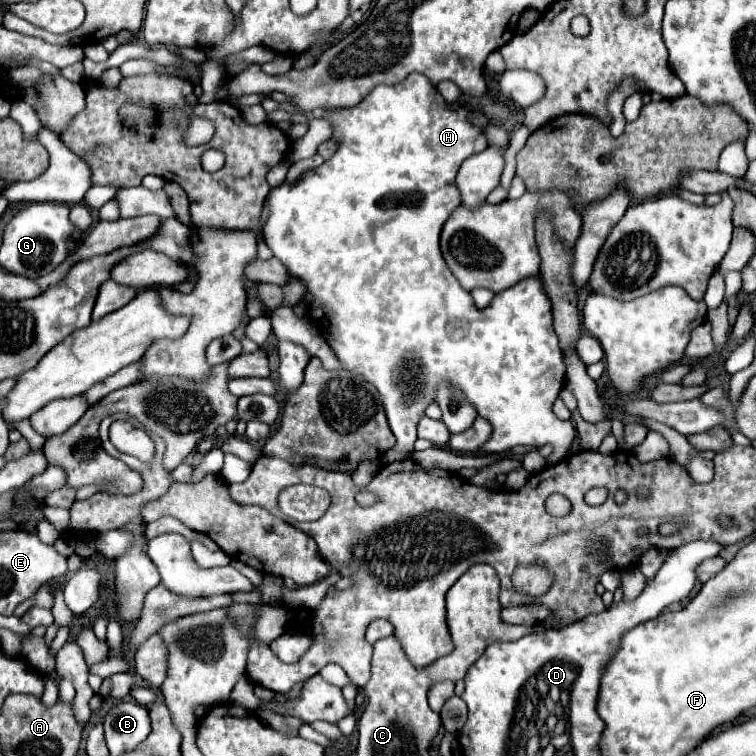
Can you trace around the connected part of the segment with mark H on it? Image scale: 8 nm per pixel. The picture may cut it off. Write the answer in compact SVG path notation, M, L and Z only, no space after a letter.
M416 72L410 74L404 82L398 82L394 86L386 86L386 84L376 86L356 108L340 108L340 110L324 112L322 118L330 122L332 138L338 140L338 150L334 152L334 156L330 160L326 160L324 164L320 164L314 170L308 170L294 184L282 182L280 186L276 186L268 192L266 200L264 200L264 208L268 208L270 214L264 222L262 232L266 238L266 246L274 252L274 256L284 266L288 266L288 270L296 278L300 278L308 284L308 292L314 296L310 316L318 318L312 322L316 324L320 334L326 338L326 342L332 346L332 350L336 352L336 356L340 358L344 368L354 374L362 374L380 392L386 416L388 416L388 424L392 428L392 434L396 436L396 446L394 446L394 450L386 452L386 462L404 460L410 456L410 452L414 450L414 440L416 440L416 424L424 416L424 408L434 400L438 378L446 378L464 390L466 398L476 406L478 414L482 418L486 418L494 428L490 440L480 448L482 452L498 454L498 452L506 452L518 444L534 446L534 448L540 448L544 444L554 444L554 450L547 457L547 462L548 465L556 465L567 456L568 448L576 436L576 430L574 430L572 422L564 422L564 420L556 418L556 414L552 412L552 404L558 398L560 388L564 386L566 364L564 364L564 356L558 348L558 336L552 328L552 302L544 290L542 276L522 278L516 286L510 286L508 290L498 292L486 308L476 308L470 298L470 292L466 292L458 284L458 280L452 276L452 272L448 270L448 266L440 254L440 246L438 246L438 238L440 238L440 230L442 230L444 222L454 212L454 208L460 206L460 190L456 188L458 168L468 156L472 156L472 154L484 150L484 146L488 146L488 138L486 138L488 126L476 126L470 120L470 114L474 114L474 112L482 112L488 120L497 120L497 123L510 118L510 108L504 102L500 102L492 92L486 92L480 98L462 94L456 102L448 104L442 98L442 94L436 90L436 86L430 84L428 78L424 78L424 74L416 74Z

